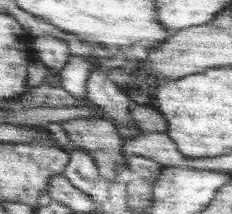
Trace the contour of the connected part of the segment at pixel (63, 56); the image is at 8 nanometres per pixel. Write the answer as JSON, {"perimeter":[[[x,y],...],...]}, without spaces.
{"perimeter":[[[43,34],[32,39],[32,44],[35,44],[35,50],[39,50],[36,53],[37,58],[49,69],[60,72],[68,64],[72,47],[67,41],[49,34]]]}

